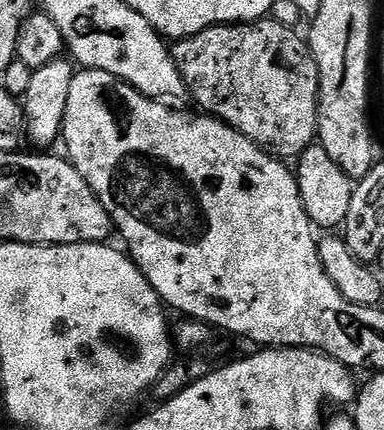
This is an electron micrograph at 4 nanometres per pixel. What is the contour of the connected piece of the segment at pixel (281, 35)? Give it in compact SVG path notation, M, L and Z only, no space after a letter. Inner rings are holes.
M272 19L259 21L247 21L235 25L212 25L210 29L199 31L199 35L184 37L182 41L172 46L173 62L179 69L179 75L185 81L188 96L197 100L198 110L204 111L208 116L216 117L219 121L232 127L235 131L242 133L247 139L251 139L260 149L273 154L278 159L296 159L302 151L317 141L317 100L319 99L319 71L315 59L311 55L306 38L301 37L296 28L281 25Z

